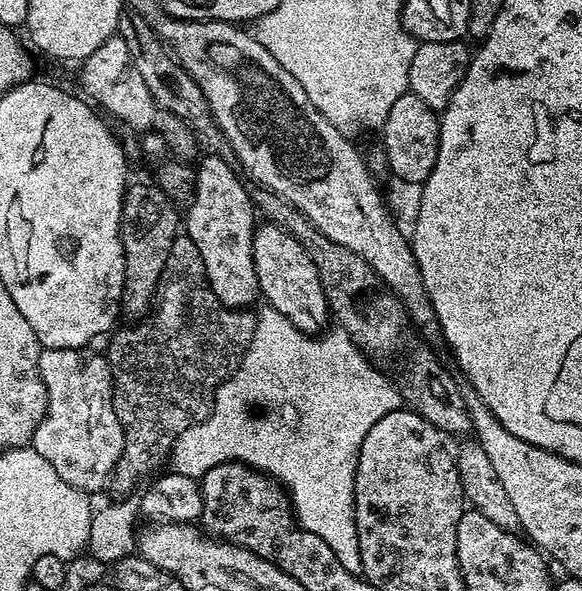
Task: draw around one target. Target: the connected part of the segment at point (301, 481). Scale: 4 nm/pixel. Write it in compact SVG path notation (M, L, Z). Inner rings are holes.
M264 304L262 308L263 310L258 310L255 316L253 339L245 351L242 363L237 367L234 375L224 385L220 385L219 390L215 392L215 404L211 408L210 416L205 421L199 422L198 425L189 427L177 438L175 446L169 452L170 468L181 475L201 479L210 469L221 463L239 461L242 465L250 465L251 468L259 470L260 473L267 474L268 477L278 481L287 490L288 498L293 506L293 516L299 528L325 539L325 543L329 543L333 555L337 555L337 559L341 563L341 567L345 567L345 571L356 575L362 574L359 536L355 526L357 459L361 451L361 443L365 439L365 435L369 435L369 427L373 427L373 423L377 423L377 419L385 419L385 415L400 409L404 404L403 395L399 392L396 382L382 368L376 367L368 361L367 355L358 349L353 338L343 329L331 327L332 329L328 328L318 335L308 335L302 333L297 327L293 327L293 323L289 323L289 319L285 319L285 315L281 315L281 311L277 311L271 305Z

